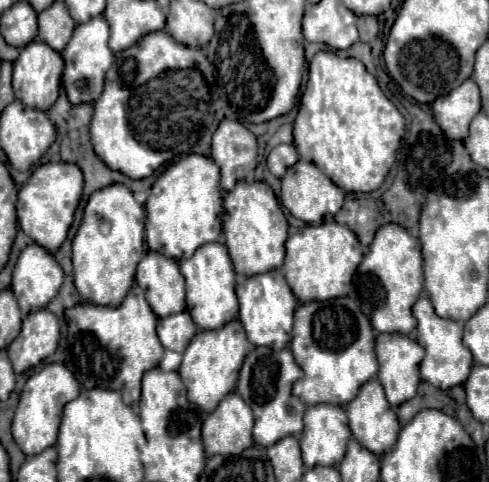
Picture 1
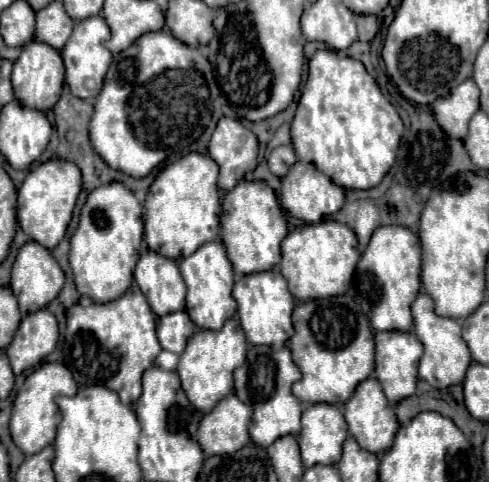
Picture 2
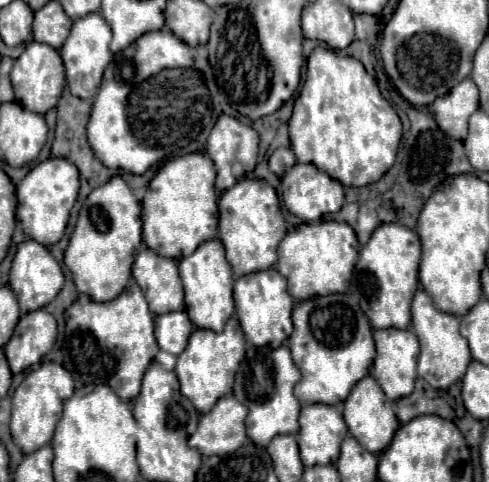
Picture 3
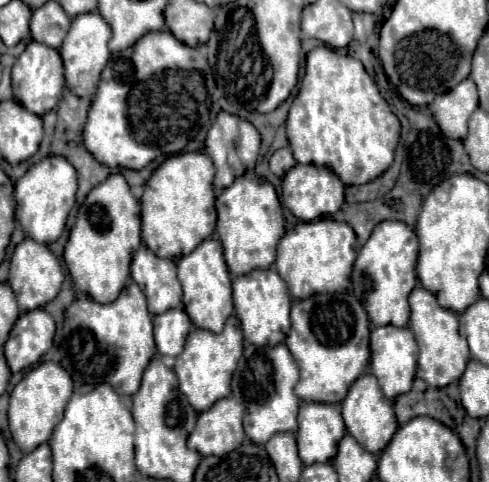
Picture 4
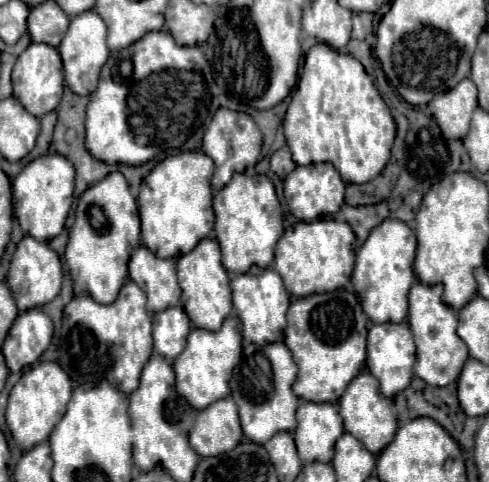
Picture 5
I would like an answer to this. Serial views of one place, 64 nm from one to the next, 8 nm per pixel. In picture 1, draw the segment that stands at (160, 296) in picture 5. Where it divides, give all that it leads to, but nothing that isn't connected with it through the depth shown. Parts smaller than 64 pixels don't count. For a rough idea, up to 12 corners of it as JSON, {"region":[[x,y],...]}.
{"region":[[148,252],[136,282],[156,316],[184,312],[176,260]]}

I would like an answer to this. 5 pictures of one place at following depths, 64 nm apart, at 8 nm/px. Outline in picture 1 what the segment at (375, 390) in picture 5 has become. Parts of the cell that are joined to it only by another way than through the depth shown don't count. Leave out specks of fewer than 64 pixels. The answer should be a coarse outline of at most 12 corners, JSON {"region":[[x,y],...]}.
{"region":[[376,378],[346,406],[350,430],[382,456],[400,432]]}

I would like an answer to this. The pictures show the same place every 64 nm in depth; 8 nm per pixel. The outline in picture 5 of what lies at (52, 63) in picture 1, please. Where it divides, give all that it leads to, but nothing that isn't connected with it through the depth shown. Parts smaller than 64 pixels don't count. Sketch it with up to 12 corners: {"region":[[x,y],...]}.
{"region":[[32,42],[12,70],[14,96],[38,118],[58,106],[62,60]]}

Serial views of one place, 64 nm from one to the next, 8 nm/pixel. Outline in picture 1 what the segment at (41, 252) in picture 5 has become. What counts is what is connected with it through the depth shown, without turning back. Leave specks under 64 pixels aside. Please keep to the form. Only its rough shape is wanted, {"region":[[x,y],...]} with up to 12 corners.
{"region":[[26,246],[12,292],[22,314],[58,294],[62,268],[48,250]]}

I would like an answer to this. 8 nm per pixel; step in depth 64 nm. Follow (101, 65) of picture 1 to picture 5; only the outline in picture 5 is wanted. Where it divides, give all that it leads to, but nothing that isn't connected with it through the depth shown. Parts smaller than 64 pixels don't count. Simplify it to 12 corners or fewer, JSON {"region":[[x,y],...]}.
{"region":[[74,16],[58,52],[74,94],[90,96],[106,64],[106,24]]}

